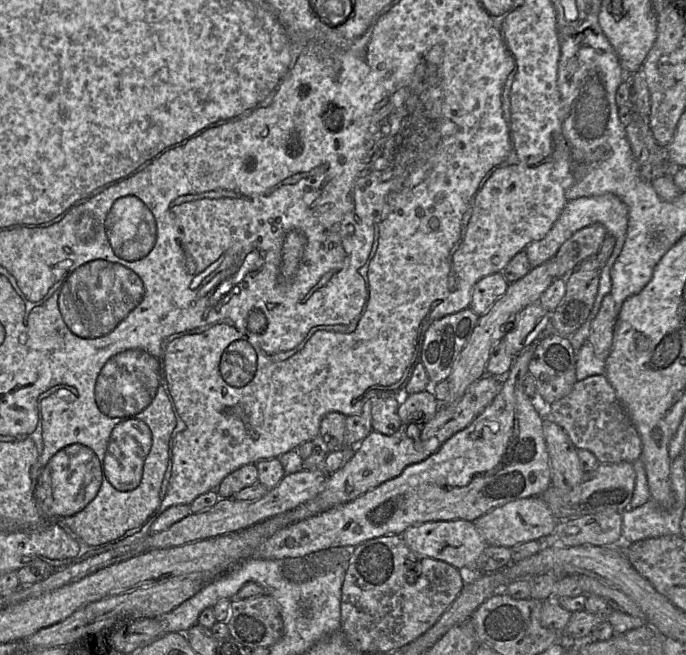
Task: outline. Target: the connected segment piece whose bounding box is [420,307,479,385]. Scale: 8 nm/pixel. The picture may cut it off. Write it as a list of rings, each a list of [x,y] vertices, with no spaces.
[[[470,308],[446,315],[431,323],[425,332],[421,362],[431,385],[446,380],[469,340],[479,316]]]

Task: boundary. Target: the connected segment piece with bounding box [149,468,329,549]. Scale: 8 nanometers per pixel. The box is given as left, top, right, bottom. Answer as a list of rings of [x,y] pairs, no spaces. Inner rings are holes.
[[[322,468],[314,470],[302,469],[295,473],[285,474],[274,488],[269,489],[258,500],[240,501],[233,498],[220,498],[212,507],[198,513],[191,513],[166,530],[158,533],[150,533],[149,549],[177,547],[253,526],[313,499],[324,488],[328,475]]]

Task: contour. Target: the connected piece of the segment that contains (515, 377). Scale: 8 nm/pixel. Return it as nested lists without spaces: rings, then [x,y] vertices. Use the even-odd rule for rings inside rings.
[[[536,342],[515,356],[503,387],[493,401],[436,452],[419,463],[407,466],[397,477],[383,482],[352,501],[280,529],[262,542],[252,557],[283,560],[333,547],[356,547],[369,539],[402,535],[408,527],[424,522],[458,519],[474,522],[495,507],[523,498],[539,497],[551,485],[551,469],[543,431],[543,409],[538,411],[535,400],[524,391],[524,378],[529,372],[535,344]]]

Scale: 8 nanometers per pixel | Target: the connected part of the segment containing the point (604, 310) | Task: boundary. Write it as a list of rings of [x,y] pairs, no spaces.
[[[611,293],[604,296],[600,309],[591,323],[588,342],[592,345],[596,356],[604,361],[609,357],[618,315],[615,301]]]

